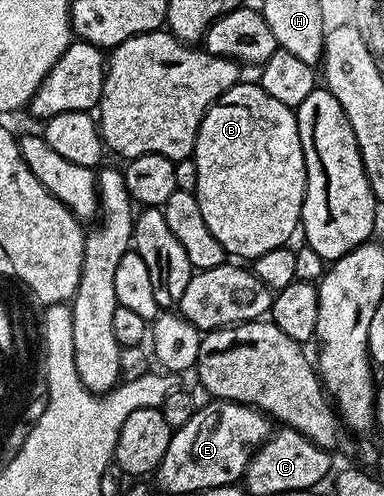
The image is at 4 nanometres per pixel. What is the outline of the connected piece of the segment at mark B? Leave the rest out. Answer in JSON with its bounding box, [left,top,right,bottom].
[190,82,306,262]

